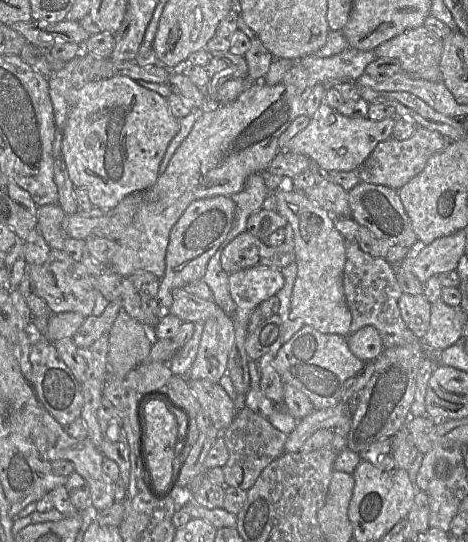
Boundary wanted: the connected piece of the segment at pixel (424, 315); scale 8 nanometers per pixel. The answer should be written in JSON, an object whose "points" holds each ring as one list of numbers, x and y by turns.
{"points":[[402,293,398,305,407,327,417,338,422,339,430,327,432,304,424,294]]}

